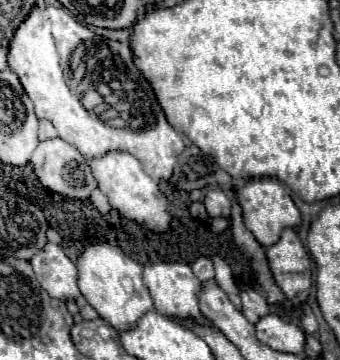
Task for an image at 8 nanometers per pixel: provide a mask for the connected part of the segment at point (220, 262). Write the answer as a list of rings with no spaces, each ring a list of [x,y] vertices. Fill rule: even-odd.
[[[214,255],[214,257],[212,257],[212,263],[214,263],[214,269],[216,269],[216,277],[214,277],[216,283],[224,289],[224,293],[230,297],[230,301],[242,311],[242,301],[240,301],[238,289],[236,289],[236,285],[234,285],[230,265],[228,265],[220,255]]]

